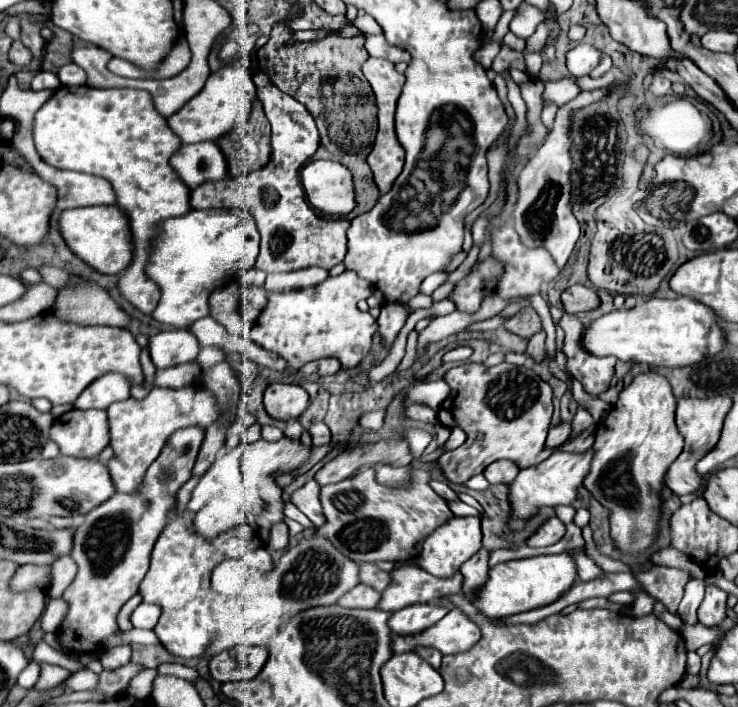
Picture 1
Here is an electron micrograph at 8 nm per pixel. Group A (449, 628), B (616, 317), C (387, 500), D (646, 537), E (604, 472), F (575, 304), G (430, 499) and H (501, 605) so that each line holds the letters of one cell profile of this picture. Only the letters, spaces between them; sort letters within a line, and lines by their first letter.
A
B
C G
D E
F
H

